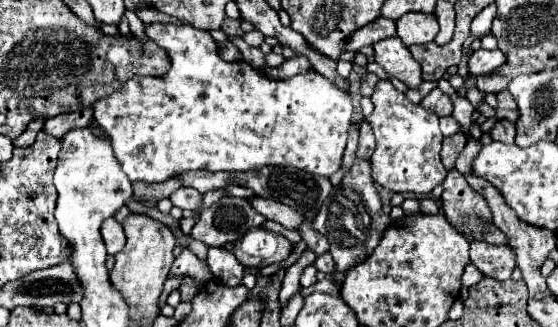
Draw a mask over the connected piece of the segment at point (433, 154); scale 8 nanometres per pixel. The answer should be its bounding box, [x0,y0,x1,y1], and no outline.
[367,80,447,194]

